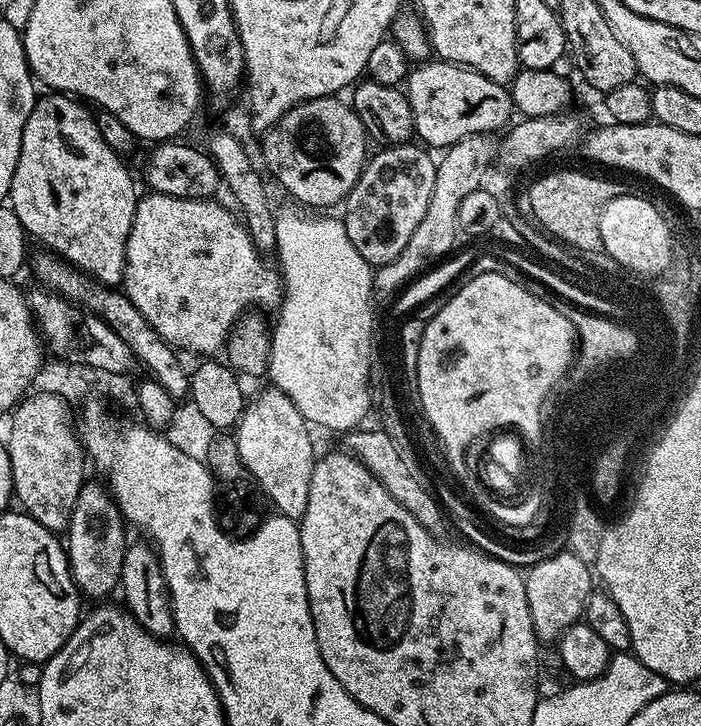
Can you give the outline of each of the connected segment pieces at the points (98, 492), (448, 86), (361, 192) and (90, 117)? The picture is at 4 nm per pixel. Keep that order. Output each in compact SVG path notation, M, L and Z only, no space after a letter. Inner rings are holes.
M85 483L78 494L78 502L74 502L72 521L66 529L68 567L72 569L77 588L85 597L108 596L112 591L117 591L126 547L124 528L126 529L126 521L120 515L120 510L107 487L103 483Z
M439 58L421 63L409 71L406 95L410 110L414 112L416 136L432 150L449 148L464 136L496 134L514 116L512 93L505 85L486 78L473 68L462 68Z
M416 142L381 149L365 163L358 182L342 204L346 234L350 234L350 242L354 242L358 254L373 266L388 264L406 250L406 242L410 242L414 230L418 230L418 222L426 215L426 206L430 206L437 165L433 153Z
M68 94L44 95L37 99L22 130L22 150L18 154L18 166L12 179L10 206L14 214L18 214L25 233L35 243L37 240L40 246L66 263L73 264L96 283L119 285L124 279L126 242L138 199L136 184L127 166L120 161L123 160L121 153L106 144L99 133L95 115L91 111L88 113L79 99Z

